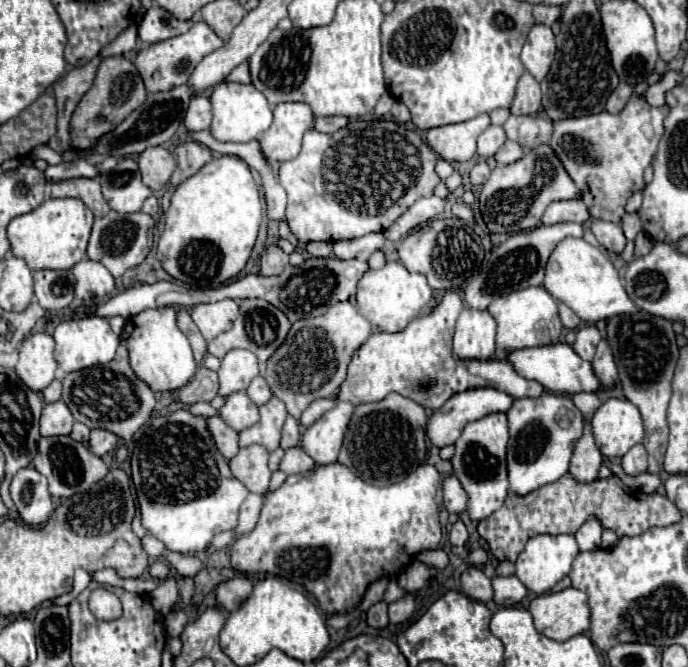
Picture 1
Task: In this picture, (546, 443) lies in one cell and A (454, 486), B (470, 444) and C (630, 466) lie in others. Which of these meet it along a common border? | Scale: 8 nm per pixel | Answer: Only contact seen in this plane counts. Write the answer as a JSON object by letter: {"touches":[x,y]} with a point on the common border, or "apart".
{"A":"apart","B":{"touches":[505,452]},"C":"apart"}

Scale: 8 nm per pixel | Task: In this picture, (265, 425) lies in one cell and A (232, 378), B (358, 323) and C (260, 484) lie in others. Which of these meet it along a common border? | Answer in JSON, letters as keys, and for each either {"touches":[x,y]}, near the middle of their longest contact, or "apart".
{"A":"apart","B":{"touches":[283,402]},"C":{"touches":[257,444]}}

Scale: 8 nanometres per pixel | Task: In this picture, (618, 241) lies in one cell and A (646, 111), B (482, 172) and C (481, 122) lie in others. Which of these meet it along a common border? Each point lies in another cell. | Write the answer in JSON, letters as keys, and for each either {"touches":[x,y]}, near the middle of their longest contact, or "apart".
{"A":{"touches":[606,220]},"B":"apart","C":"apart"}

